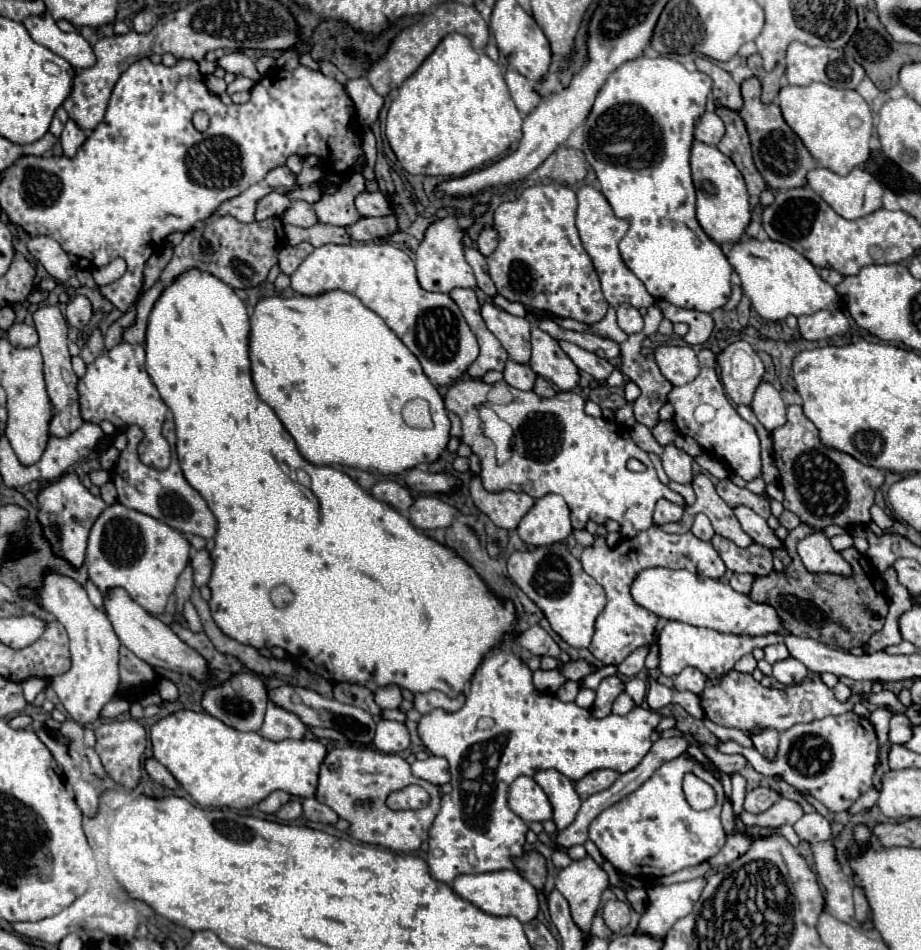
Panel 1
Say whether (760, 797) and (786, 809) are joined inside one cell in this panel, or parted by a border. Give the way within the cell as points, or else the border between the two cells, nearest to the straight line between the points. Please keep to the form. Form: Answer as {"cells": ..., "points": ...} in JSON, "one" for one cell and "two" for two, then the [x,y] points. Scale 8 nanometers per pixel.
{"cells":"two","points":[[744,809],[747,812],[750,812],[751,814],[762,814],[769,810],[771,806],[774,806],[778,801],[781,801],[782,797]]}

